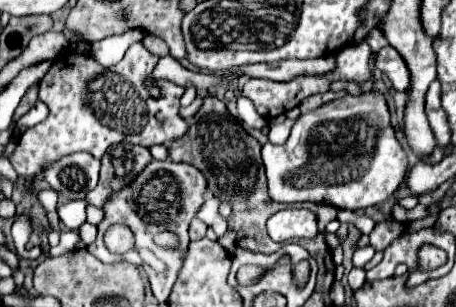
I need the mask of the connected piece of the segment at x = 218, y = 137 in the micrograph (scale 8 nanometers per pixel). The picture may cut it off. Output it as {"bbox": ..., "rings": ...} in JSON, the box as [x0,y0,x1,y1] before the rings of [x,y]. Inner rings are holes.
{"bbox":[170,99,278,243],"rings":[[[204,99],[204,105],[190,121],[190,129],[184,139],[176,139],[176,143],[170,145],[170,157],[172,161],[184,161],[198,167],[208,179],[210,193],[220,193],[222,201],[232,203],[232,215],[228,217],[228,223],[238,235],[248,235],[250,239],[254,235],[264,235],[258,237],[258,241],[266,239],[264,243],[270,243],[268,231],[264,229],[264,217],[272,217],[278,211],[278,205],[268,197],[266,191],[260,143],[242,129],[242,125],[228,113],[220,99]]]}

